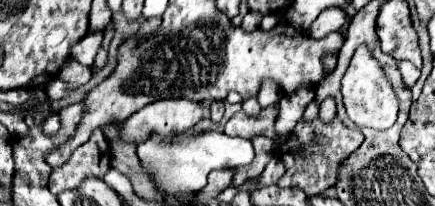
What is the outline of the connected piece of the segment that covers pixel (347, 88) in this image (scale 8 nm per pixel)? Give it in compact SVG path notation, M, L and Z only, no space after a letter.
M366 46L356 48L350 66L346 68L342 76L342 98L344 98L344 108L348 112L348 118L358 124L360 128L368 126L374 130L386 130L396 122L398 116L398 102L392 92L392 86L386 82L386 76L380 68L380 64L372 58L370 50Z

